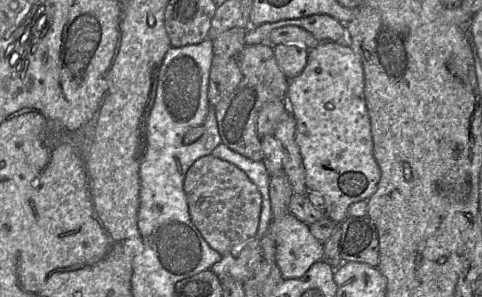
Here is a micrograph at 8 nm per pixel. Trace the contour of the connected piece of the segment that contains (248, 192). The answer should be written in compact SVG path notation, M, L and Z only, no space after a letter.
M211 154L203 156L188 169L183 189L192 223L207 244L222 256L256 237L262 196L258 187L236 165Z

